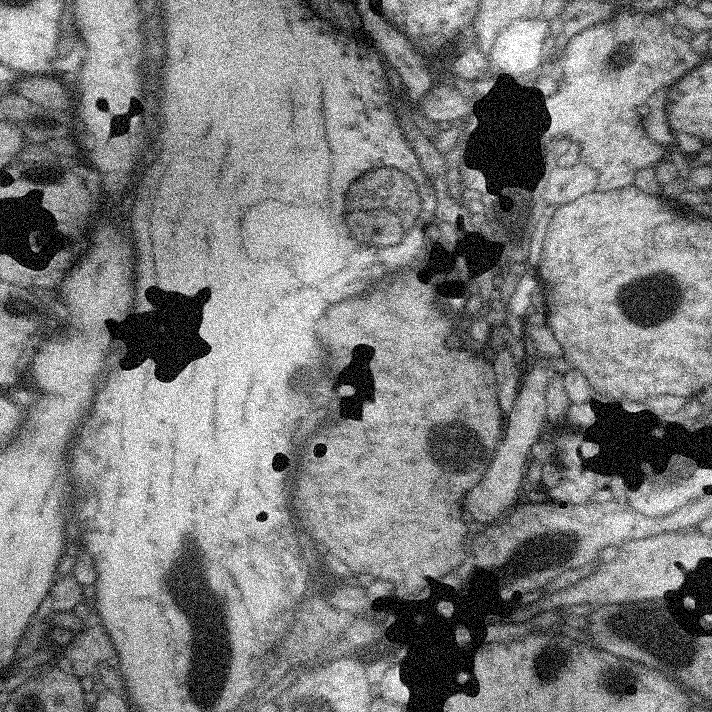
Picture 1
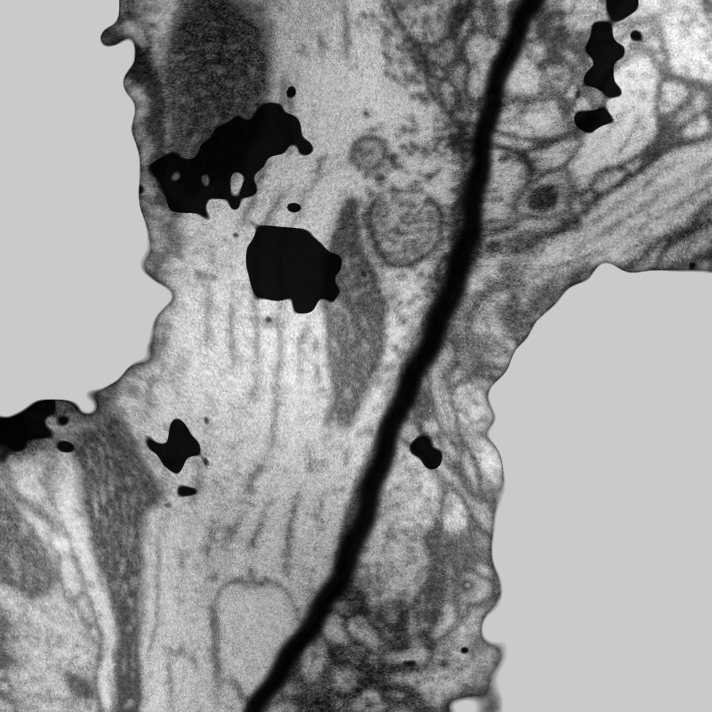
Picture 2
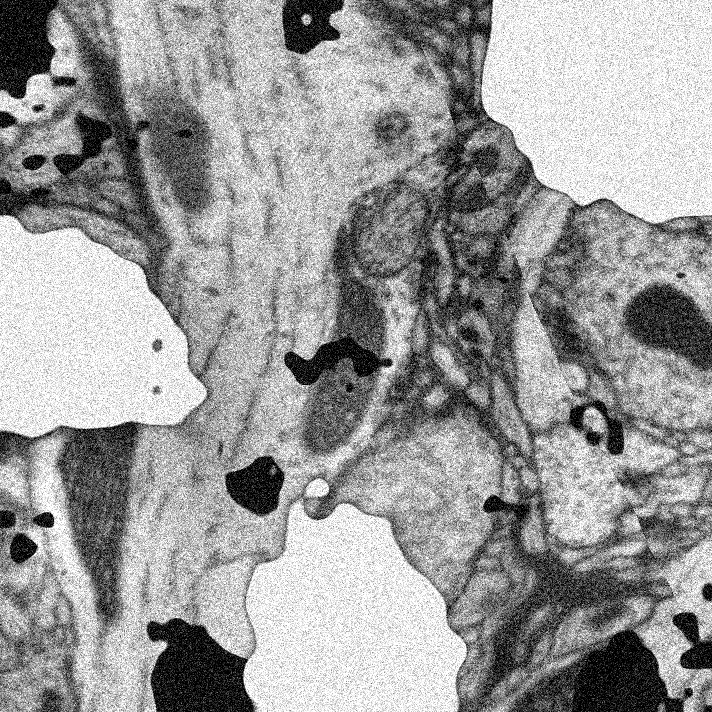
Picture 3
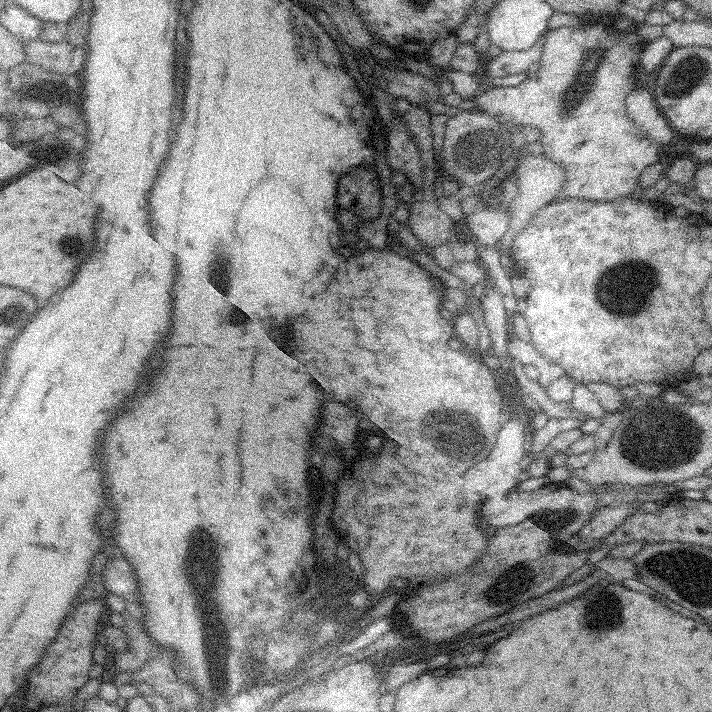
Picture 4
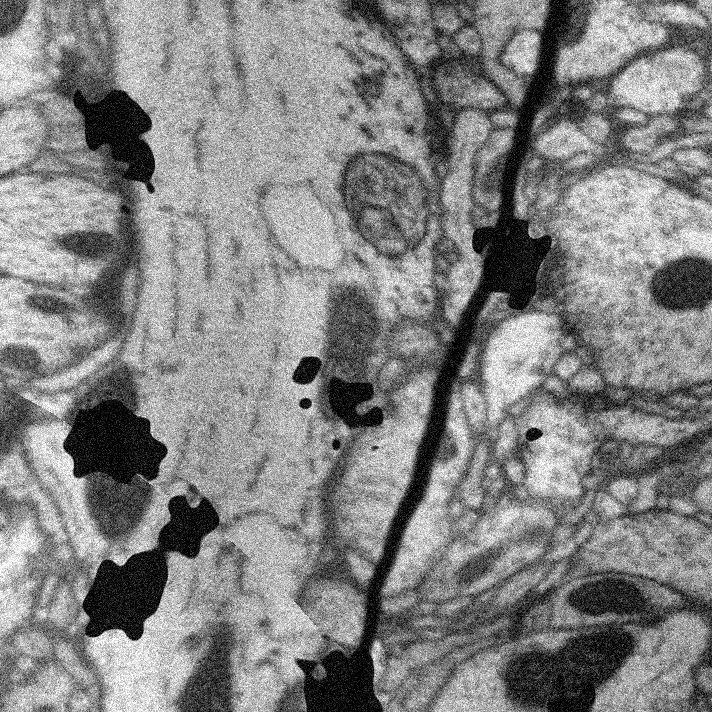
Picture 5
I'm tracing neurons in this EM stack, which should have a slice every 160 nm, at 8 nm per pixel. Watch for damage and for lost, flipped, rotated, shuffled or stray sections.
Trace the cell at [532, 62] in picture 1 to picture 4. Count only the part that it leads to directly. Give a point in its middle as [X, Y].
[515, 24]

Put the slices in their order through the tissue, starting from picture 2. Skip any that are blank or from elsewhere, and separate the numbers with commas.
2, 3, 5, 1, 4

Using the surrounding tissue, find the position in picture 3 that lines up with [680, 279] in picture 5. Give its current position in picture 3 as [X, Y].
[651, 304]

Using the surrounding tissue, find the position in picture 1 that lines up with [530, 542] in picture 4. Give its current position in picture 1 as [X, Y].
[496, 538]

